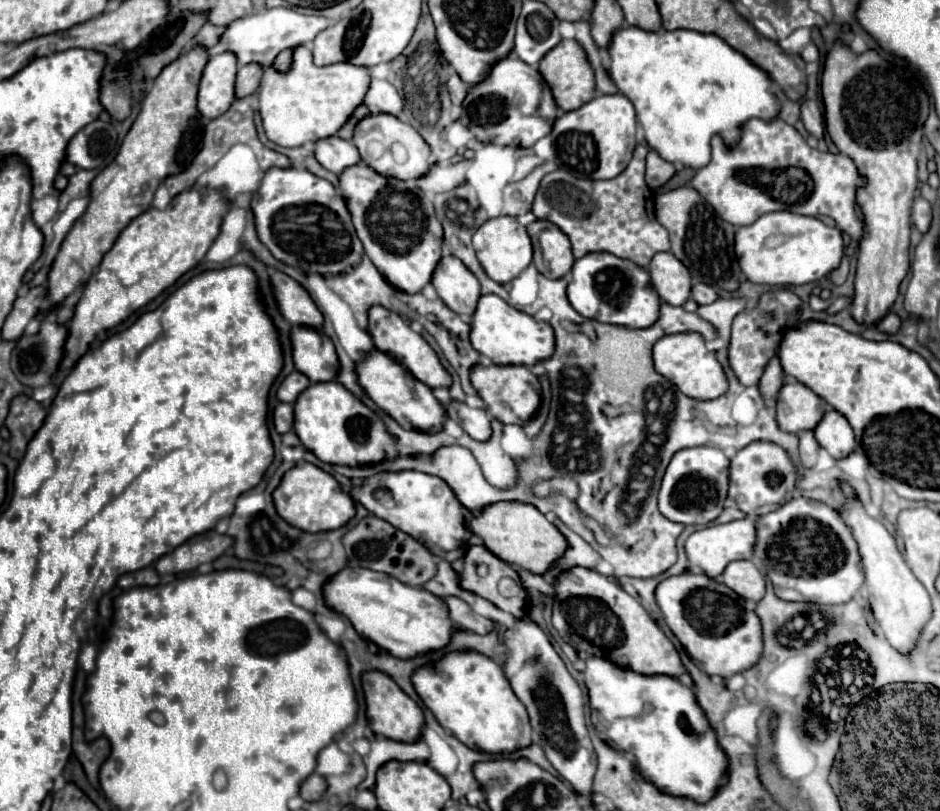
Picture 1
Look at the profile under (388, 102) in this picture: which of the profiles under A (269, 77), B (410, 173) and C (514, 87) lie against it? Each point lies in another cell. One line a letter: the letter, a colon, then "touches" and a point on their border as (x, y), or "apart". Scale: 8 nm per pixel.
A: touches (367, 89)
B: touches (385, 113)
C: apart

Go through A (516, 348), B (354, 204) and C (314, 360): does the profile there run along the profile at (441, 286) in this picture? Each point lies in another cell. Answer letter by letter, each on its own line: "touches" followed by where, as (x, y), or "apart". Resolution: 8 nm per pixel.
A: touches (476, 305)
B: touches (435, 268)
C: apart

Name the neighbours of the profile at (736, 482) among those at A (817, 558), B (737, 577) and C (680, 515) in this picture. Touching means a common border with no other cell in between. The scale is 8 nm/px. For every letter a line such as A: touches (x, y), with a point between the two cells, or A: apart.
A: touches (774, 509)
B: apart
C: touches (728, 480)

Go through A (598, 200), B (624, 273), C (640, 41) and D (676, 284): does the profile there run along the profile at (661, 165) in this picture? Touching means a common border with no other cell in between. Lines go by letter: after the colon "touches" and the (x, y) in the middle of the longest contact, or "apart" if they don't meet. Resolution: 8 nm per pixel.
A: touches (644, 171)
B: apart
C: touches (662, 157)
D: apart

